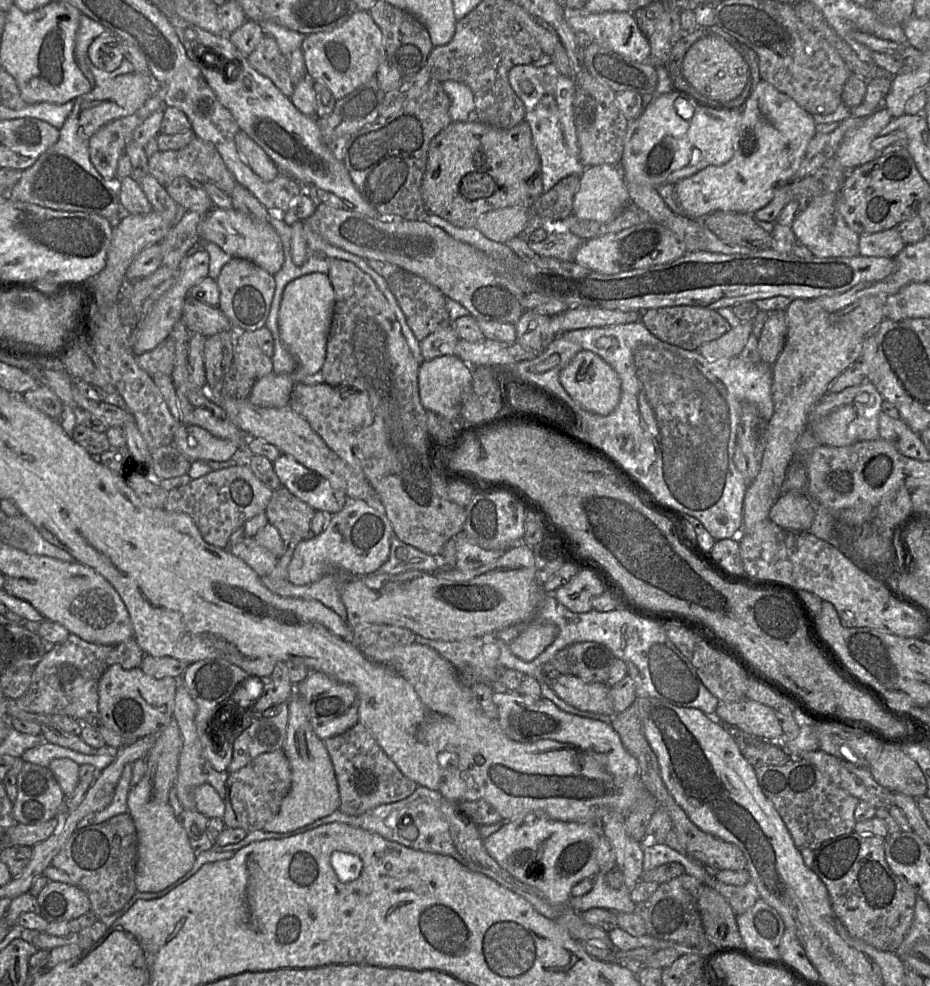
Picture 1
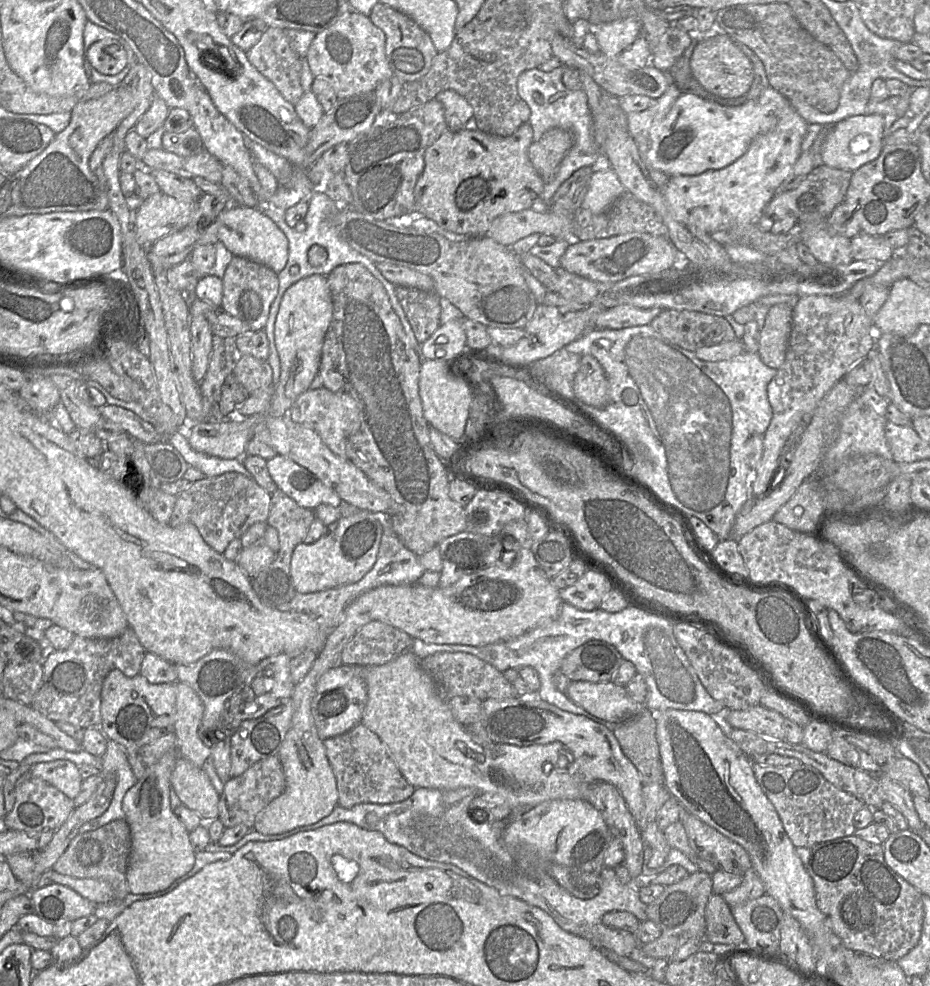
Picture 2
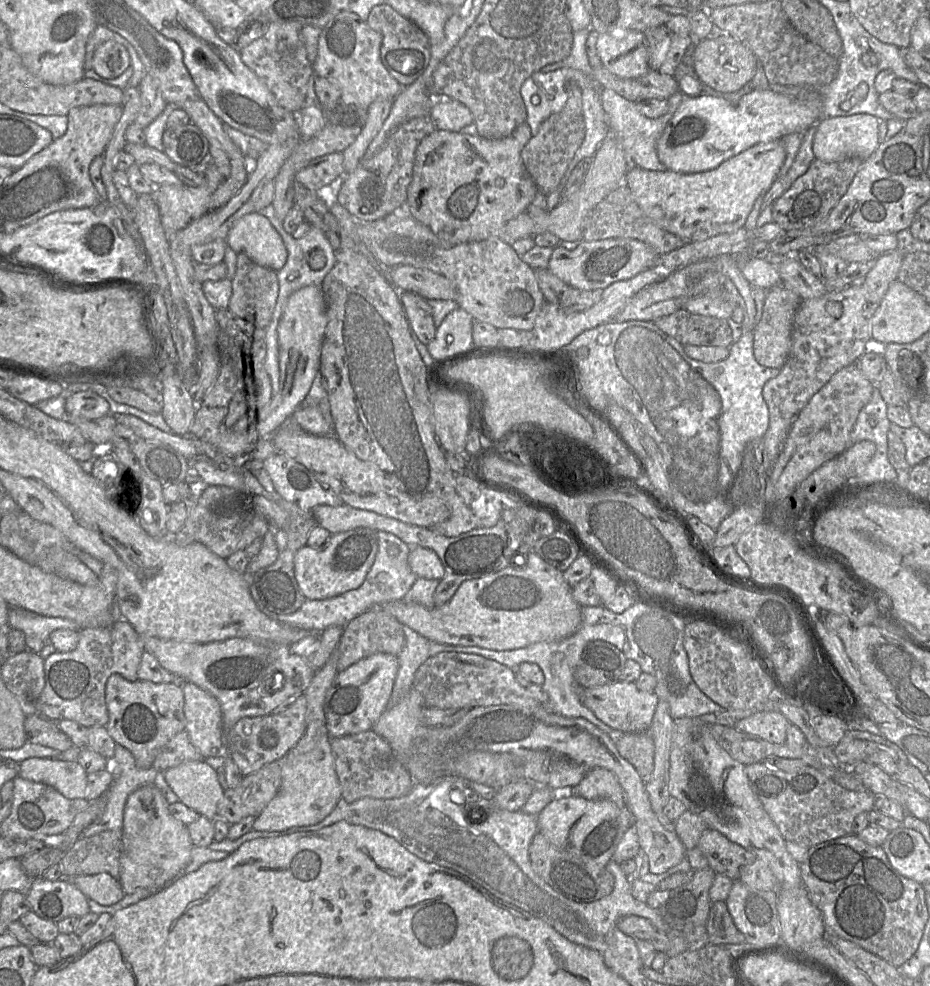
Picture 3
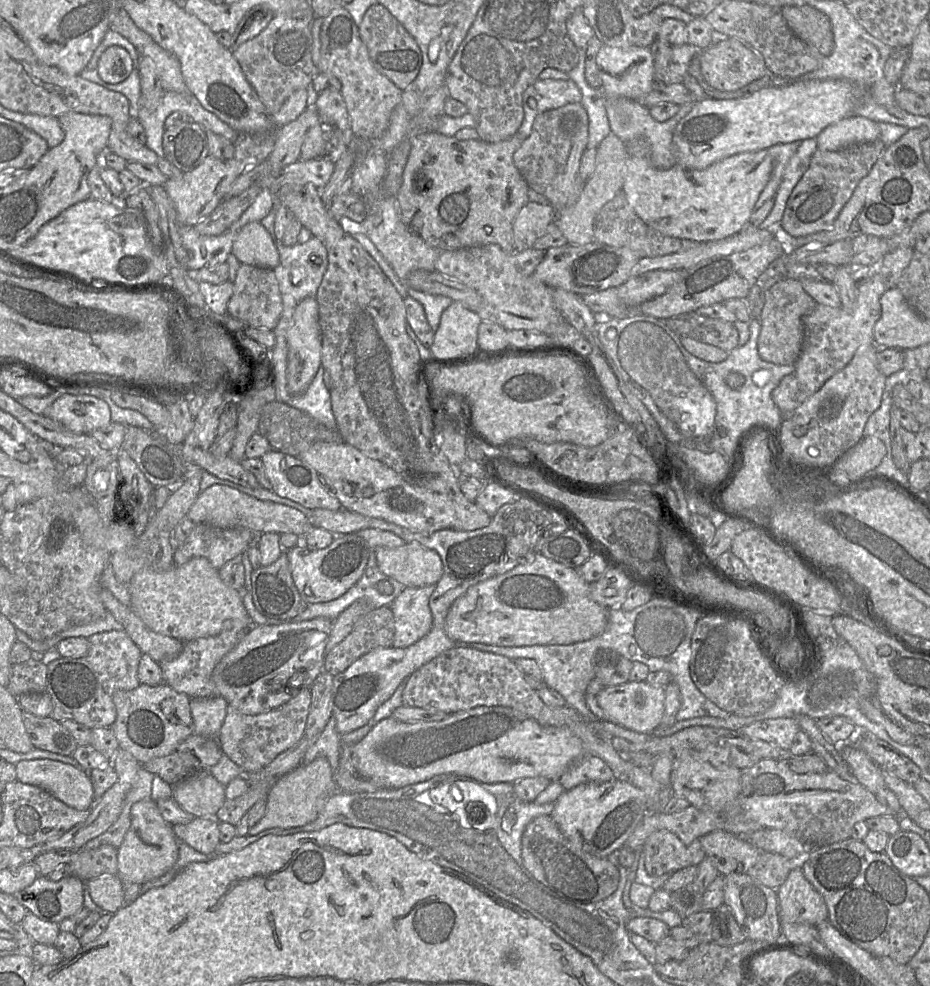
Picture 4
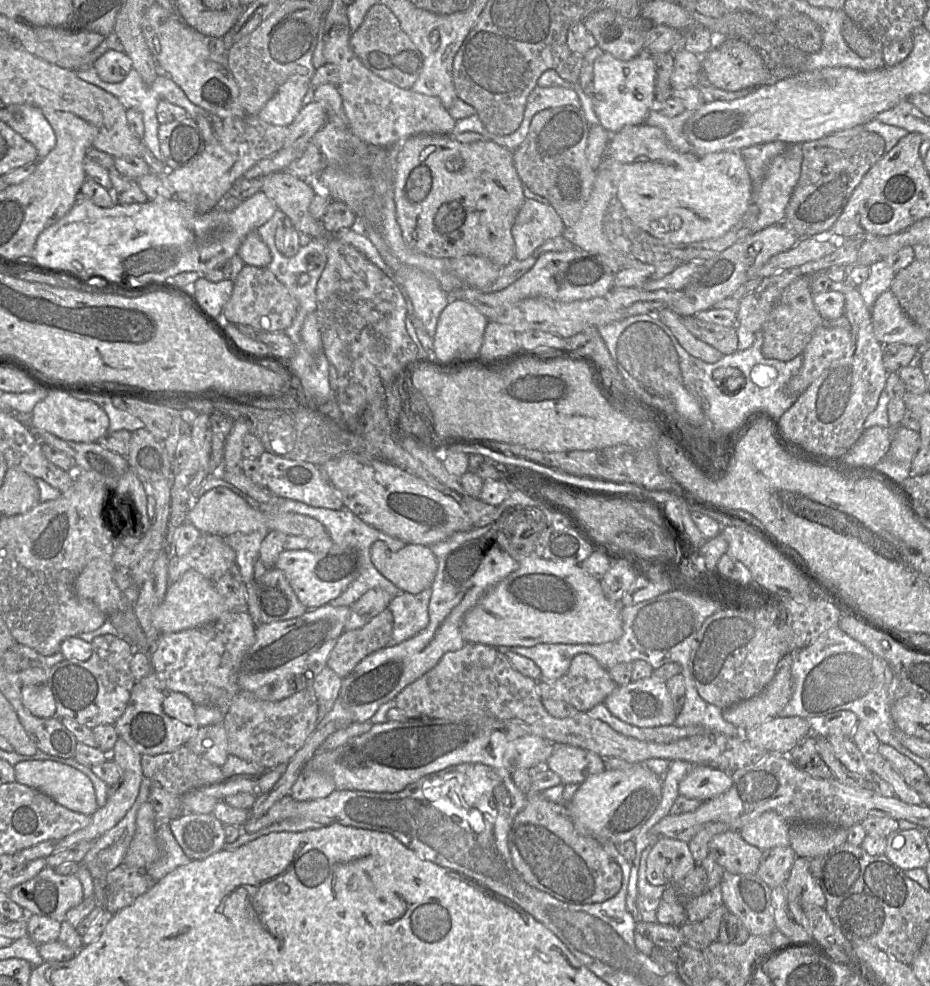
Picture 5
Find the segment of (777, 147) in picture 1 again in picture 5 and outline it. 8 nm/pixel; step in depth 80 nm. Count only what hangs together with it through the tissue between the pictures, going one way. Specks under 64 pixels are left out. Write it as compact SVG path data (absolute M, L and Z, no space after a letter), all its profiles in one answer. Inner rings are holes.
M648 124L629 125L611 133L606 156L611 160L616 197L634 225L664 242L693 243L720 237L747 211L753 200L752 180L740 151L698 156L673 149L662 129Z

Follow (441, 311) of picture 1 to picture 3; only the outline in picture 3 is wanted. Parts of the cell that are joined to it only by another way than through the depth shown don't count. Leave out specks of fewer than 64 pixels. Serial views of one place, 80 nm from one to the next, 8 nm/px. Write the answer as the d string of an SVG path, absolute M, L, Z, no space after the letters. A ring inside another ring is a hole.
M400 291L399 298L410 328L420 342L427 346L434 339L436 333L432 308L427 299L410 291Z

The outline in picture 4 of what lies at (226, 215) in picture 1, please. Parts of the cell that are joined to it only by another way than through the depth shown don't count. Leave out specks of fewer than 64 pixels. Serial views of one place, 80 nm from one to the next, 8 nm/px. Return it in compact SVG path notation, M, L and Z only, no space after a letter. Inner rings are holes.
M250 222L238 232L232 254L240 263L274 269L280 263L276 244L261 222Z

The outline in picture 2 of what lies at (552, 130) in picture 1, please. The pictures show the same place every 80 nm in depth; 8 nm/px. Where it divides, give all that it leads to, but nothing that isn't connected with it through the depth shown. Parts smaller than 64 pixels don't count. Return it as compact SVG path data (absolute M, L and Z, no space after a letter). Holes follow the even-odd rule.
M560 66L550 72L543 72L540 69L526 70L520 74L517 81L517 91L519 97L528 105L530 116L528 122L532 127L533 139L537 141L544 132L552 128L561 128L569 131L574 139L574 143L565 155L554 178L549 182L544 182L542 196L536 199L530 208L535 212L544 212L548 209L548 200L559 186L568 179L576 170L588 166L591 167L599 153L593 135L593 117L588 104L587 94L584 90L571 91L562 82L564 67Z

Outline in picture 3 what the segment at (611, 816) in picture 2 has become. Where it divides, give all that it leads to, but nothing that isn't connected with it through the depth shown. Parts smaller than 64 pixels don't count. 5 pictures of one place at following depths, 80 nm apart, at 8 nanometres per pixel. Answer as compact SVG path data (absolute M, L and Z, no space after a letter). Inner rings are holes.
M605 768L590 770L572 787L572 794L588 800L608 799L618 806L626 806L624 792L616 776Z

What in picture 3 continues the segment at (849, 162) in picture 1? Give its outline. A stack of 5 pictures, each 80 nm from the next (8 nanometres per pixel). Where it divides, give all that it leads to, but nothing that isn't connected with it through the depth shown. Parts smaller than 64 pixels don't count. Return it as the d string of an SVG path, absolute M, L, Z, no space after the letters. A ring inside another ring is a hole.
M864 113L852 116L822 118L816 124L816 136L813 142L815 158L824 162L840 162L850 157L866 160L881 143L879 126L880 118Z

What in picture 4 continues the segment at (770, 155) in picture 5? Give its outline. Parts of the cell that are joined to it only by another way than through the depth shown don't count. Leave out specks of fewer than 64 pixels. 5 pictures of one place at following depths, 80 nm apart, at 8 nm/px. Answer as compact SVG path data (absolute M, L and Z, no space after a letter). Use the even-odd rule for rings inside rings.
M801 141L779 143L767 149L773 158L773 170L768 184L761 192L755 203L754 211L759 209L765 203L765 201L775 196L777 189L782 182L785 169L791 157L796 153L800 143Z

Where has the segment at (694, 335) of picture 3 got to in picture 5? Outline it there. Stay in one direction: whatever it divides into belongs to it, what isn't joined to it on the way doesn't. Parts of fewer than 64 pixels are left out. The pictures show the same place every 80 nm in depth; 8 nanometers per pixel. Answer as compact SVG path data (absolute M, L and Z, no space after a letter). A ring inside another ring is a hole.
M696 315L683 317L686 328L703 342L713 346L723 355L738 350L738 333L736 327L726 327L700 320Z

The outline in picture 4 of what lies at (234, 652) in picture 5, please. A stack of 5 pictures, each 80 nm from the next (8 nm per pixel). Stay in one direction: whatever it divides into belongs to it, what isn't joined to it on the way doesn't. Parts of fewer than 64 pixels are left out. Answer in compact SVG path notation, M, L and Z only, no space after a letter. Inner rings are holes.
M224 630L215 636L183 642L183 648L177 656L160 664L163 682L179 693L187 694L190 698L208 698L218 695L212 680L212 672L222 657L237 645L246 632Z

